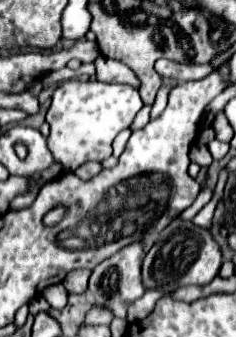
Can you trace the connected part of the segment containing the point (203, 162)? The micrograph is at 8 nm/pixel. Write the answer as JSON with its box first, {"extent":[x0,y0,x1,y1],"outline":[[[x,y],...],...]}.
{"extent":[190,142,212,166],"outline":[[[196,142],[196,144],[192,146],[192,150],[190,150],[190,160],[196,162],[198,166],[210,166],[210,164],[212,164],[212,156],[210,156],[206,144]]]}

